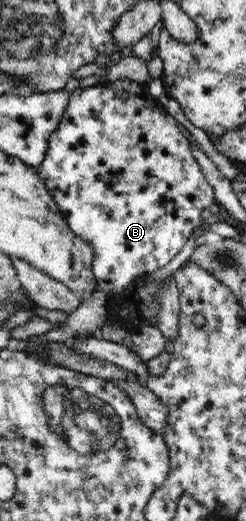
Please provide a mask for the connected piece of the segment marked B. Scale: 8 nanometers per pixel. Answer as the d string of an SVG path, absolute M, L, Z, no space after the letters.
M118 79L118 81L108 81L106 84L98 84L89 88L77 89L72 91L67 109L60 119L58 127L51 133L47 139L48 146L47 155L44 156L43 164L36 168L36 174L46 182L47 189L54 194L55 200L58 202L59 209L63 217L66 218L67 224L71 226L76 234L86 238L94 245L96 257L92 268L95 277L98 280L98 289L108 293L108 295L119 295L126 289L127 285L132 283L138 277L142 277L149 273L162 269L176 257L194 229L200 225L200 213L204 209L209 208L215 202L215 193L213 187L204 177L197 160L192 153L193 140L178 124L172 124L166 117L166 111L154 98L150 95L148 82L138 83L130 81L130 79Z

